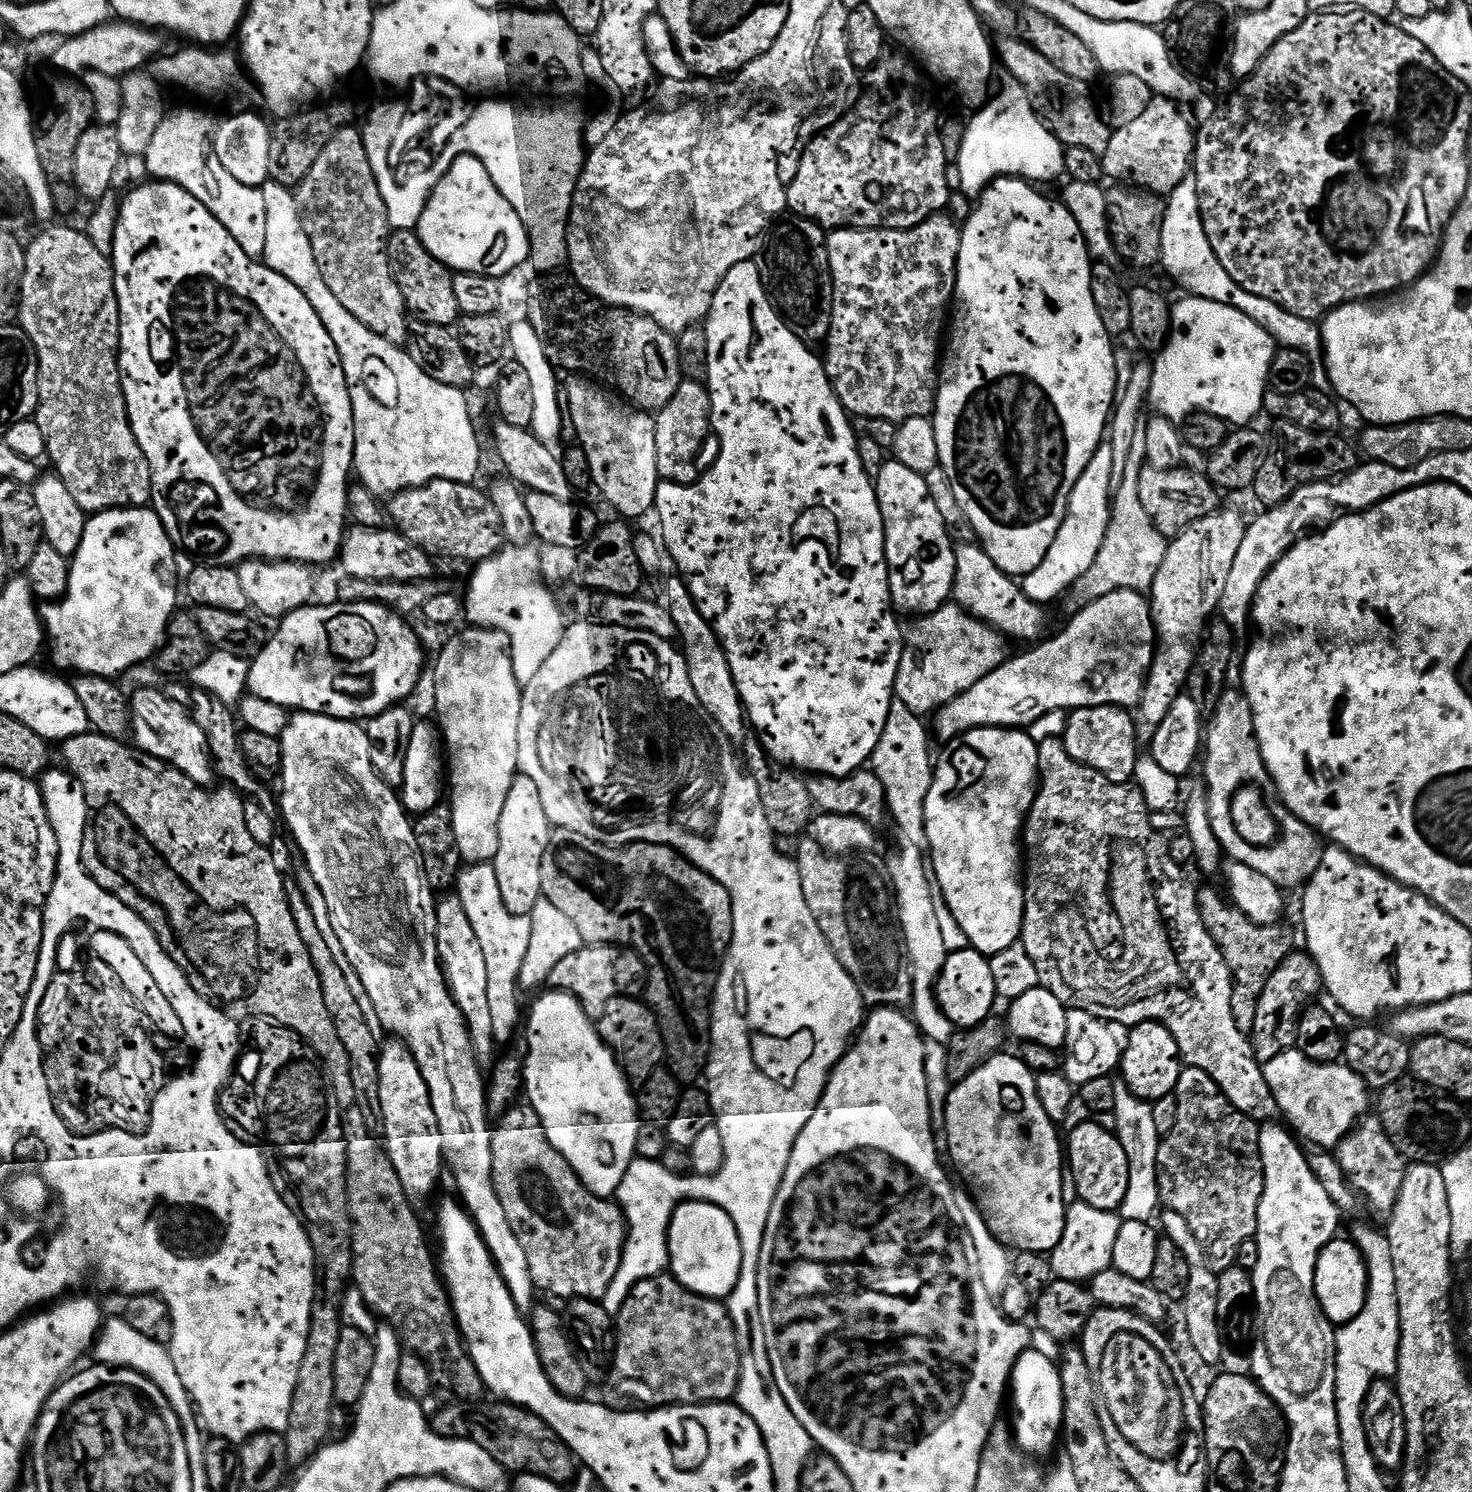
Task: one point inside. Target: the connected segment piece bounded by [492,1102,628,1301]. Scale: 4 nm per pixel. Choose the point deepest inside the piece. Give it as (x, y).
(574, 1240)

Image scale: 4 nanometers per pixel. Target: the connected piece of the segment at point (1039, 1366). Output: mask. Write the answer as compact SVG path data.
M1031 1350L1021 1352L1016 1365L1012 1367L1010 1408L1011 1404L1010 1427L1017 1446L1033 1458L1048 1456L1055 1448L1057 1451L1064 1422L1062 1378L1057 1361L1046 1358L1046 1354L1038 1354Z

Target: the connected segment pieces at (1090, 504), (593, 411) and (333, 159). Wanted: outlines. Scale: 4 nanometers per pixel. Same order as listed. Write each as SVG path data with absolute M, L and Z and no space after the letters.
M1105 442L1096 451L1094 458L1090 458L1086 470L1082 470L1082 478L1074 482L1066 518L1058 530L1058 538L1054 538L1054 546L1050 546L1050 554L1042 558L1042 566L1038 566L1038 570L1023 577L1024 593L1035 604L1048 606L1051 600L1059 601L1072 584L1076 583L1086 570L1090 570L1090 566L1094 566L1094 558L1100 549L1102 526L1106 526L1112 517L1114 491L1110 486L1111 473L1113 473L1113 451L1110 444Z
M572 378L569 384L566 384L566 416L570 424L576 427L576 436L579 447L586 450L586 458L590 458L590 470L592 471L592 483L595 491L600 491L602 495L608 499L608 504L612 508L617 508L619 515L624 518L632 518L628 516L644 516L653 511L656 503L656 487L662 483L658 474L658 462L656 461L656 421L647 412L640 411L639 408L625 402L619 395L613 394L607 387L601 386L599 383L593 382L588 378Z
M359 127L343 128L322 150L318 162L310 166L310 174L294 189L298 202L298 214L302 218L302 230L306 230L306 238L310 238L310 246L314 246L314 258L318 258L318 270L322 270L322 278L326 278L326 286L330 286L330 294L362 322L374 334L386 338L386 342L407 345L410 331L410 313L402 298L402 290L398 290L398 282L392 273L388 257L388 238L390 225L386 202L382 198L382 190L378 190L378 178L374 174L374 166L370 162L370 154L364 145L364 134Z

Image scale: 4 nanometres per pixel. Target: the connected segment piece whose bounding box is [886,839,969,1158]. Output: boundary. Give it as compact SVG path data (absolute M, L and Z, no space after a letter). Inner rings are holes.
M906 839L899 841L900 849L891 857L887 857L888 878L892 881L892 890L896 898L896 913L900 916L902 934L906 942L906 950L912 967L912 981L914 994L910 1005L910 1015L920 1028L920 1035L924 1037L924 1057L926 1066L926 1094L930 1098L930 1134L934 1138L934 1150L938 1150L940 1157L948 1156L948 1131L946 1130L946 1106L950 1081L946 1070L945 1047L952 1037L954 1026L950 1018L940 1009L936 997L936 983L940 977L942 966L948 960L949 952L960 952L969 947L966 934L960 926L958 916L949 905L942 888L938 883L937 871L931 864L926 863L925 853L914 842Z

